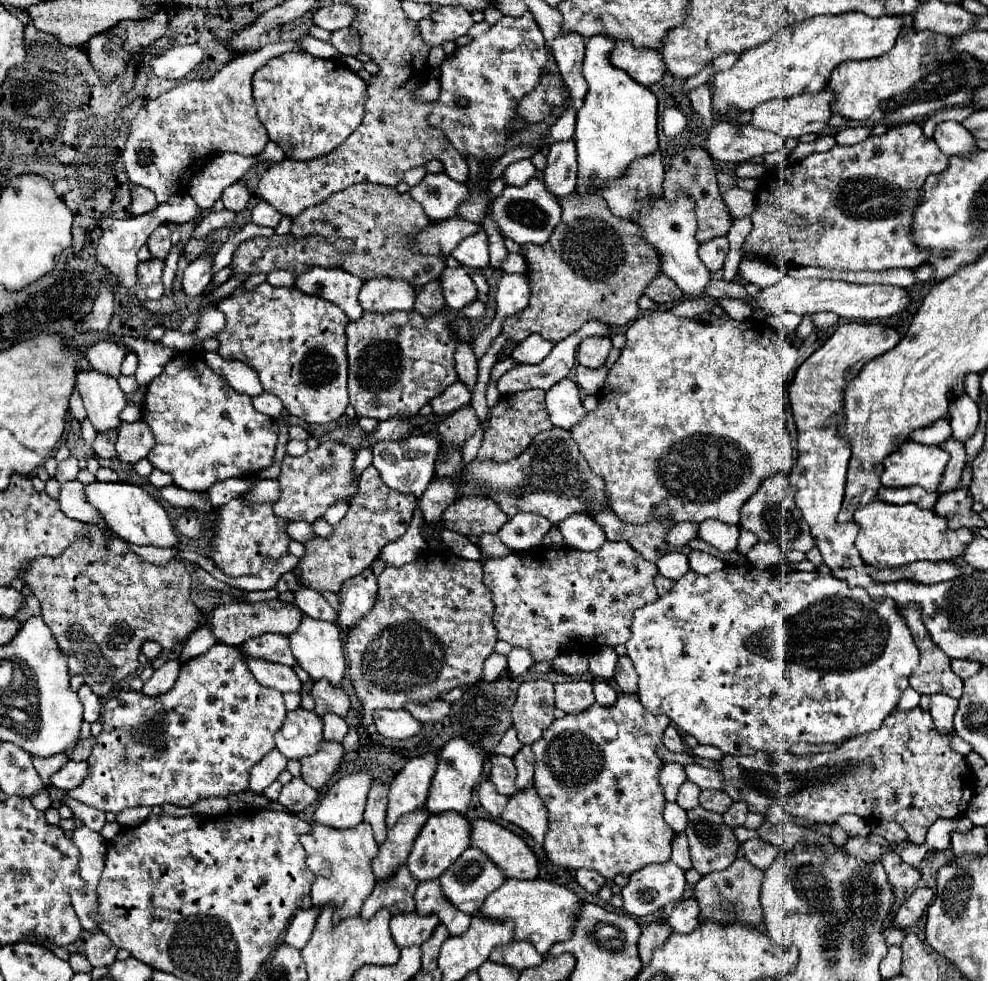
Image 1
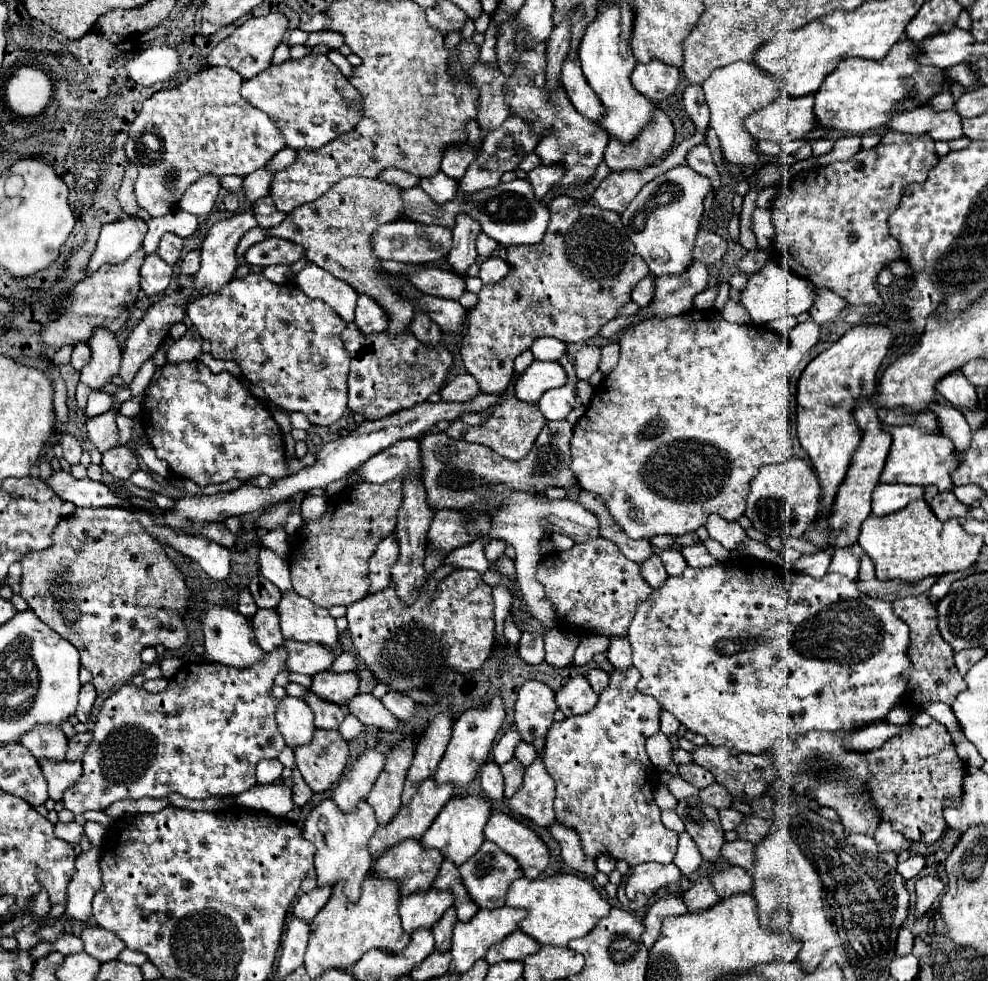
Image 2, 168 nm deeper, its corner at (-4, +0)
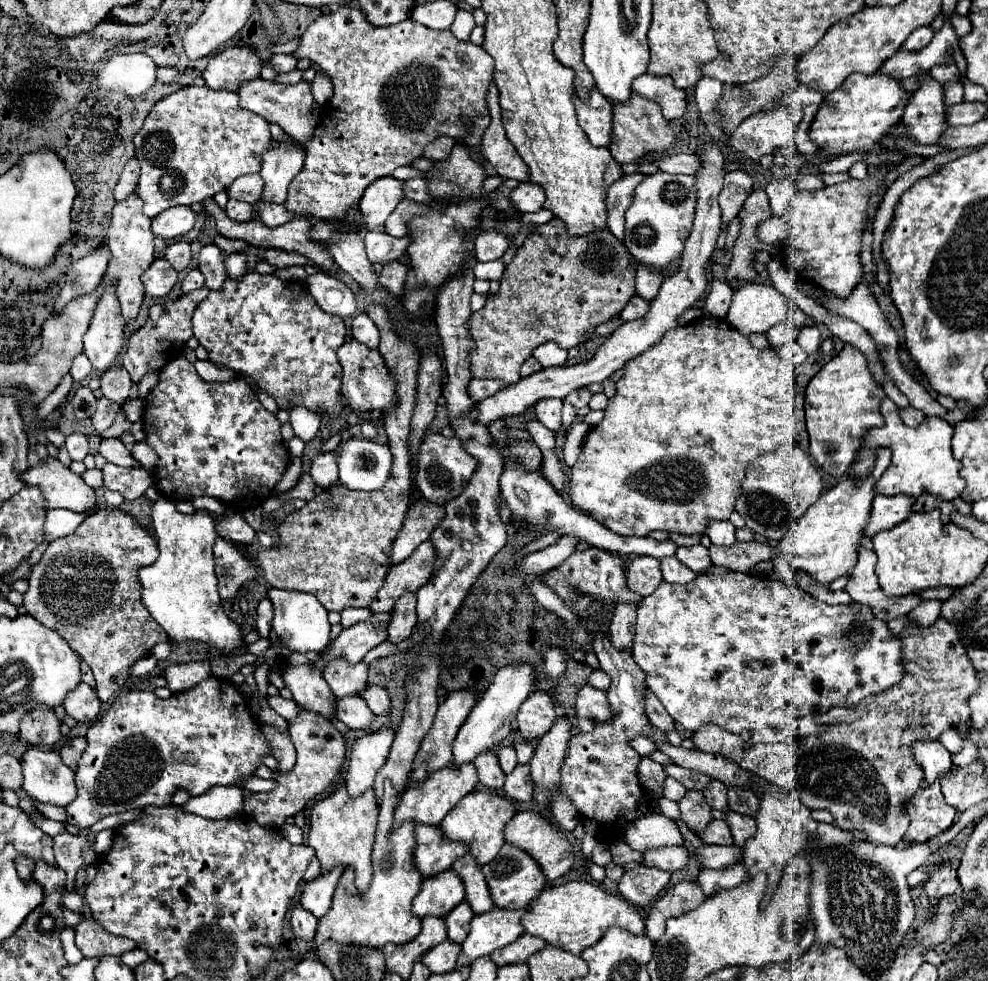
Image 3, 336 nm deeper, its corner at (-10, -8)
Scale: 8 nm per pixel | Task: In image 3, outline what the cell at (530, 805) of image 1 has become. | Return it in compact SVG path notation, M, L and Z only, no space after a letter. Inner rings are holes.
M559 717L555 725L539 739L531 765L531 775L535 781L535 803L547 805L549 803L549 787L559 783L559 771L567 757L567 747L571 739L573 723L567 717Z

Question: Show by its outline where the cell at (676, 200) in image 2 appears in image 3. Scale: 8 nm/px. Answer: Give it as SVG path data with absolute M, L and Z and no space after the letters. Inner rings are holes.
M657 171L647 175L633 193L633 201L625 211L625 245L639 263L663 269L675 257L681 257L685 239L691 233L695 217L697 189L693 175L669 175Z

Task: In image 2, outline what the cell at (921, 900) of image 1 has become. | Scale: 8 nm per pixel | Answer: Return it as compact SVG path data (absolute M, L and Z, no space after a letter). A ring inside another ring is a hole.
M921 877L915 885L915 915L921 917L933 905L933 901L943 893L945 885L937 877Z

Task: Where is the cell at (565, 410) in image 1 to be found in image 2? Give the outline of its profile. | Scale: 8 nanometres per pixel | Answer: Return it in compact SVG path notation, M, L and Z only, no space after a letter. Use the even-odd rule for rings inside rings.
M567 353L559 359L559 363L565 369L568 375L567 385L559 387L559 389L549 389L543 393L543 397L539 399L539 409L545 415L547 421L559 421L565 419L575 403L577 403L577 395L575 395L575 385L577 385L578 378L576 377L575 367L569 361Z

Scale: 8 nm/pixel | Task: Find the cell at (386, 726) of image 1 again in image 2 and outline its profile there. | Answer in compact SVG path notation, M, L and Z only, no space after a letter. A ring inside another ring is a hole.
M359 693L355 695L351 701L345 703L345 707L349 709L349 713L353 713L361 723L365 725L373 725L379 727L381 731L397 731L399 727L399 719L393 717L389 713L389 709L385 709L385 705L379 699L373 699L367 693Z

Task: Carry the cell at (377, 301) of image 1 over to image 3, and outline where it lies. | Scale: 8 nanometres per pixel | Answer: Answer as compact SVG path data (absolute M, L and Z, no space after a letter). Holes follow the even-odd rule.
M361 313L361 315L353 317L351 335L353 335L355 341L367 345L369 349L377 349L377 345L379 345L379 329L367 313Z

